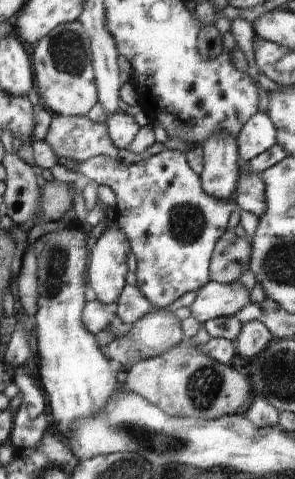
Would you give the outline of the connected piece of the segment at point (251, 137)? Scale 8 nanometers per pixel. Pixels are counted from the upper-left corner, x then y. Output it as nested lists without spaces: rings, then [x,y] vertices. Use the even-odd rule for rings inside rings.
[[[257,112],[238,133],[237,145],[241,159],[248,163],[277,143],[277,126],[267,113]]]

